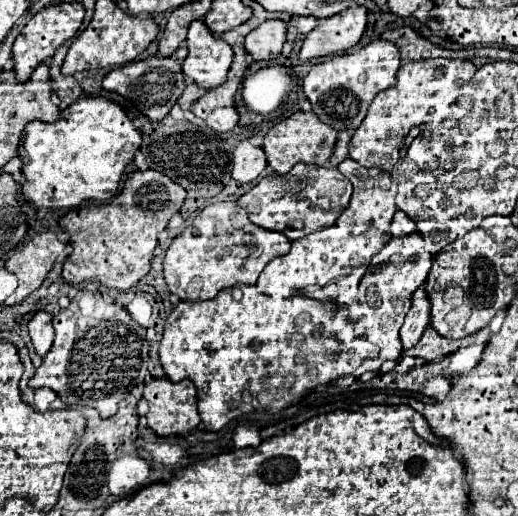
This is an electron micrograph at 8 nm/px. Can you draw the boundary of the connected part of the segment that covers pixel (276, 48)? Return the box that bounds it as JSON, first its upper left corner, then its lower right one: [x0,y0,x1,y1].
[244,20,286,60]

